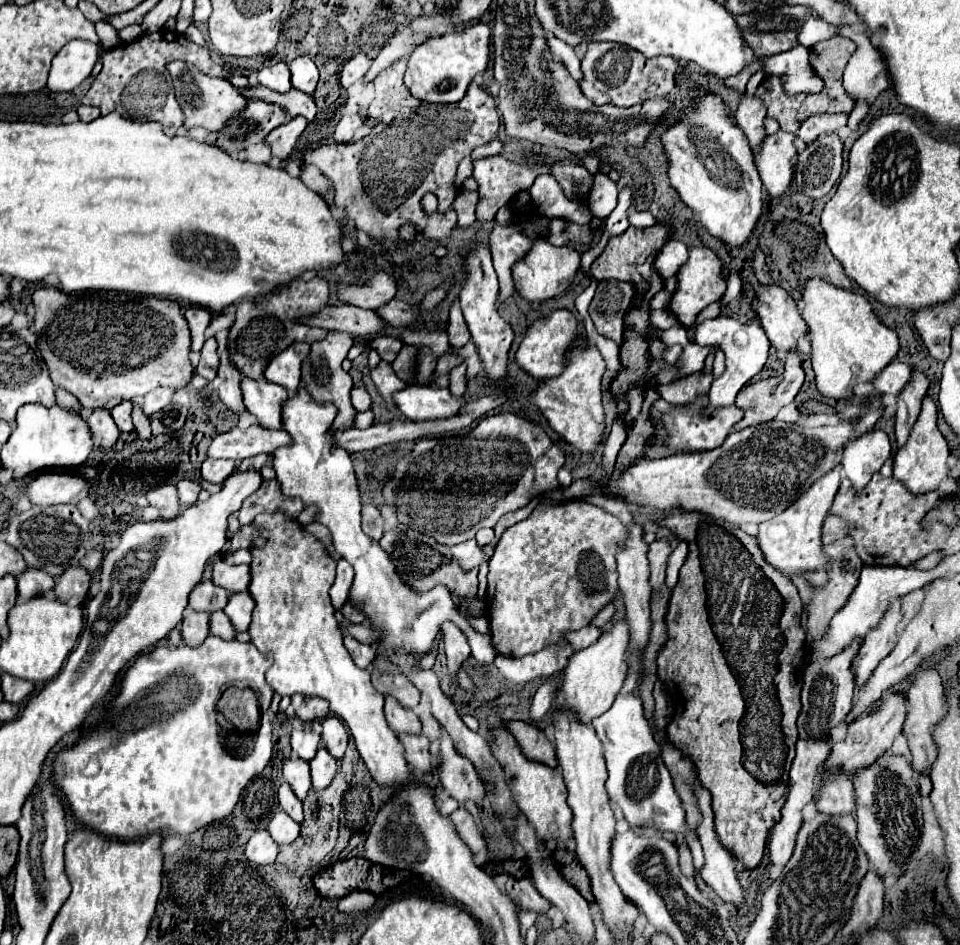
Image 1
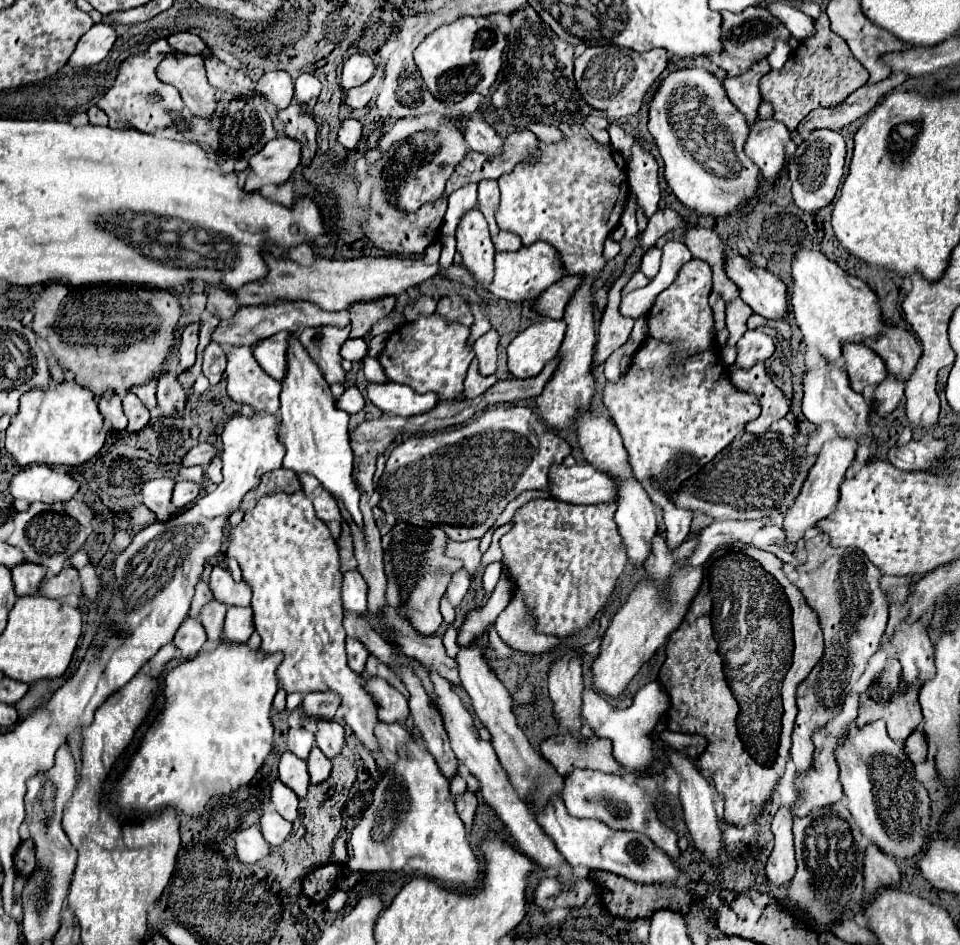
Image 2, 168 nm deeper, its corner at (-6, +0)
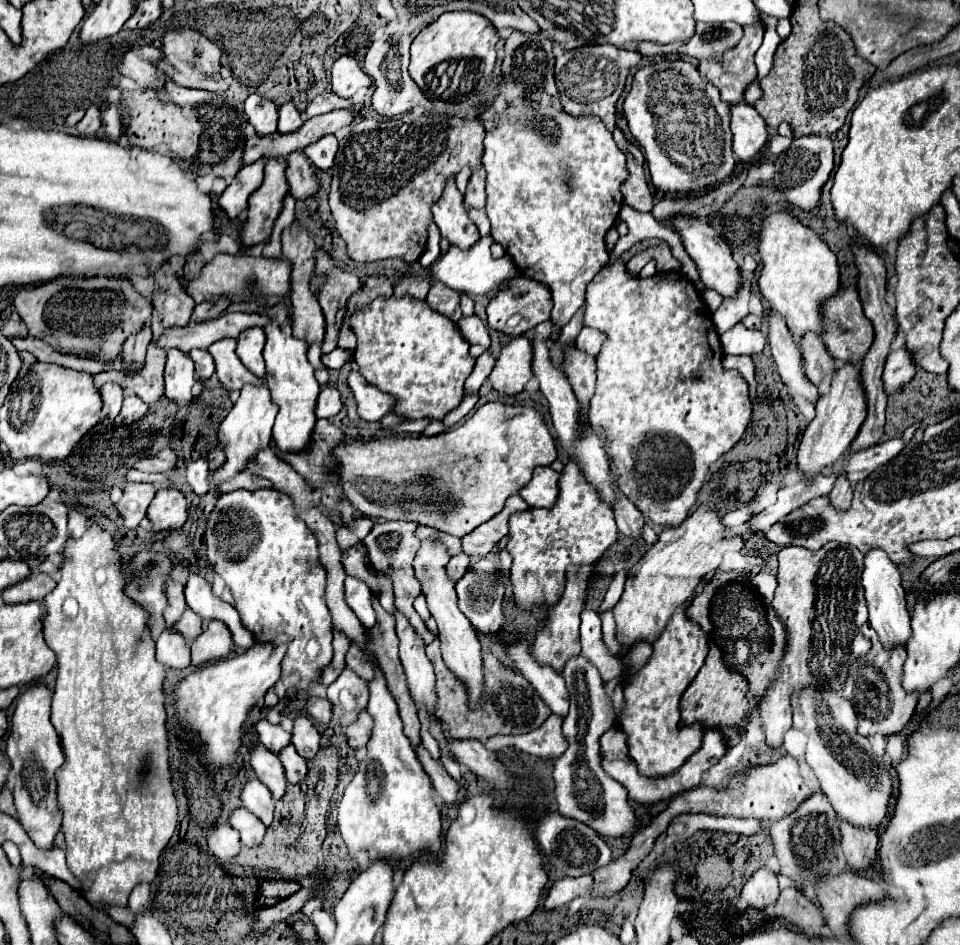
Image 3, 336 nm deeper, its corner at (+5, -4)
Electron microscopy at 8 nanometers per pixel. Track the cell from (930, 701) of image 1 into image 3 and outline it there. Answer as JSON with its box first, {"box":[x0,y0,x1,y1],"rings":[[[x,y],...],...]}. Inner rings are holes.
{"box":[863,548,911,650],"rings":[[[879,548],[871,550],[865,556],[863,588],[865,588],[867,606],[869,606],[869,624],[879,634],[879,640],[885,646],[885,650],[891,650],[895,646],[907,646],[907,642],[911,638],[911,616],[907,612],[905,590],[901,586],[901,576],[899,576],[897,566]]]}

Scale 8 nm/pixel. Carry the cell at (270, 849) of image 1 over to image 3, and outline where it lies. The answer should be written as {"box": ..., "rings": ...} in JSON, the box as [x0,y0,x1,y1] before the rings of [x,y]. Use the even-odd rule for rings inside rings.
{"box":[209,824,241,862],"rings":[[[223,824],[223,826],[217,826],[209,836],[209,848],[219,860],[229,862],[241,852],[241,838],[237,830],[233,830],[229,824]]]}

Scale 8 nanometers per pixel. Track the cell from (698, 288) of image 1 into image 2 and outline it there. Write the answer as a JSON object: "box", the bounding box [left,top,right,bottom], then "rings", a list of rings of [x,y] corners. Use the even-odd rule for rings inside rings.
{"box":[602,260,760,550],"rings":[[[690,260],[680,268],[674,282],[662,290],[648,312],[648,336],[644,344],[634,352],[626,374],[618,382],[606,382],[602,392],[602,402],[618,426],[624,446],[630,456],[632,470],[638,482],[644,486],[648,496],[662,508],[666,524],[666,544],[670,550],[680,546],[688,532],[692,510],[680,510],[670,496],[680,490],[680,486],[694,474],[698,474],[718,452],[722,452],[736,436],[744,434],[748,422],[760,416],[760,402],[750,392],[740,392],[728,376],[726,366],[720,360],[720,352],[714,338],[714,316],[708,304],[708,294],[712,290],[712,272],[706,262]]]}

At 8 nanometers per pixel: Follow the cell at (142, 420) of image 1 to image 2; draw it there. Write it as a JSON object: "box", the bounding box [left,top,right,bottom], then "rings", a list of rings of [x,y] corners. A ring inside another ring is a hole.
{"box":[130,380,158,410],"rings":[[[150,380],[146,384],[138,384],[138,386],[132,386],[130,390],[138,394],[138,398],[152,410],[156,406],[156,384],[158,380]]]}

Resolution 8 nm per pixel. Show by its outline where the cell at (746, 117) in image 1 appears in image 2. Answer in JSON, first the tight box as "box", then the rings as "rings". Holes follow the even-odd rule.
{"box":[724,60,770,124],"rings":[[[760,60],[752,64],[746,72],[742,72],[736,78],[726,78],[724,88],[732,104],[746,116],[746,122],[752,124],[758,118],[758,104],[762,102],[760,90],[758,90],[758,80],[770,72],[768,60]]]}

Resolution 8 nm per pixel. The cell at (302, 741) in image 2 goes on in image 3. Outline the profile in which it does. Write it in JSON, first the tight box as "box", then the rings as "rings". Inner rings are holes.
{"box":[255,720,291,754],"rings":[[[267,720],[257,722],[255,730],[259,732],[259,742],[265,744],[273,754],[279,754],[285,746],[291,744],[291,732],[283,730],[281,726],[273,726]]]}

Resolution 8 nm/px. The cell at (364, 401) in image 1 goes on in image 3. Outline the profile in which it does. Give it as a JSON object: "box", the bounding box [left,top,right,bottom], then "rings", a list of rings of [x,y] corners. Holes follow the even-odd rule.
{"box":[315,388,343,418],"rings":[[[321,388],[321,394],[317,398],[317,408],[315,408],[315,414],[317,418],[333,418],[335,414],[339,414],[343,406],[343,400],[341,400],[341,392],[337,388]]]}

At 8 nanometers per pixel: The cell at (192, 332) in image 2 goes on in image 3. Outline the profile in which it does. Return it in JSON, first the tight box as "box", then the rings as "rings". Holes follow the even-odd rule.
{"box":[165,350,195,408],"rings":[[[181,350],[167,352],[167,366],[165,366],[165,396],[175,400],[179,408],[187,406],[193,398],[195,386],[195,366],[189,354]]]}

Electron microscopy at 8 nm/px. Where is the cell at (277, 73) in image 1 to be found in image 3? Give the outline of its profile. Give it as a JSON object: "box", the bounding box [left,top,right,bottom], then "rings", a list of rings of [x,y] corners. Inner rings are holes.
{"box":[245,94,277,134],"rings":[[[249,94],[245,100],[245,114],[259,134],[271,134],[277,130],[277,106],[261,94]]]}

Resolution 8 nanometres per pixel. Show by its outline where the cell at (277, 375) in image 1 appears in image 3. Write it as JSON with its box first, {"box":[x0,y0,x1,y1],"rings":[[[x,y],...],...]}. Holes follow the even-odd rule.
{"box":[237,328,265,378],"rings":[[[249,328],[237,338],[237,356],[239,356],[239,360],[259,378],[265,376],[263,346],[265,346],[263,328]]]}

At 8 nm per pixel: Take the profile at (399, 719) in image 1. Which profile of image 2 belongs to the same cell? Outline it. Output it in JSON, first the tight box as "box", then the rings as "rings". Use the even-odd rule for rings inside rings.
{"box":[362,674,408,722],"rings":[[[362,674],[362,686],[366,692],[372,692],[374,702],[378,704],[380,722],[406,722],[408,702],[398,690],[394,690],[388,682],[380,678],[370,678],[366,674]]]}

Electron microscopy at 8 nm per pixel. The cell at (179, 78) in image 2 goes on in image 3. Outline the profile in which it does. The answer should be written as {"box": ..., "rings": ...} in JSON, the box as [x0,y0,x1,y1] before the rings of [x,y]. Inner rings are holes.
{"box":[119,46,167,90],"rings":[[[153,46],[133,48],[123,56],[123,60],[119,64],[119,72],[123,76],[133,78],[141,88],[165,90],[167,74],[163,70],[159,70],[157,62],[161,62],[161,50],[157,50]]]}

